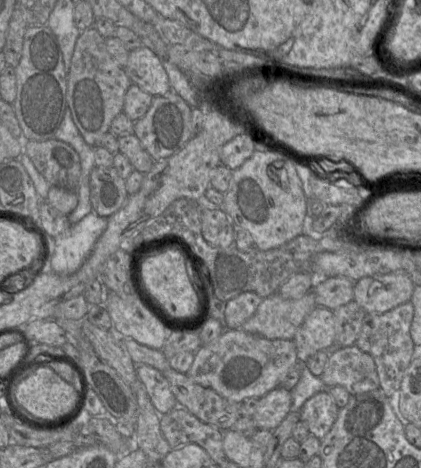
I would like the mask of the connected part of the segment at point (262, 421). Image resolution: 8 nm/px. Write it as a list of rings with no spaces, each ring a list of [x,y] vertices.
[[[280,386],[261,397],[253,415],[258,430],[276,429],[289,414],[291,404],[291,392]]]

